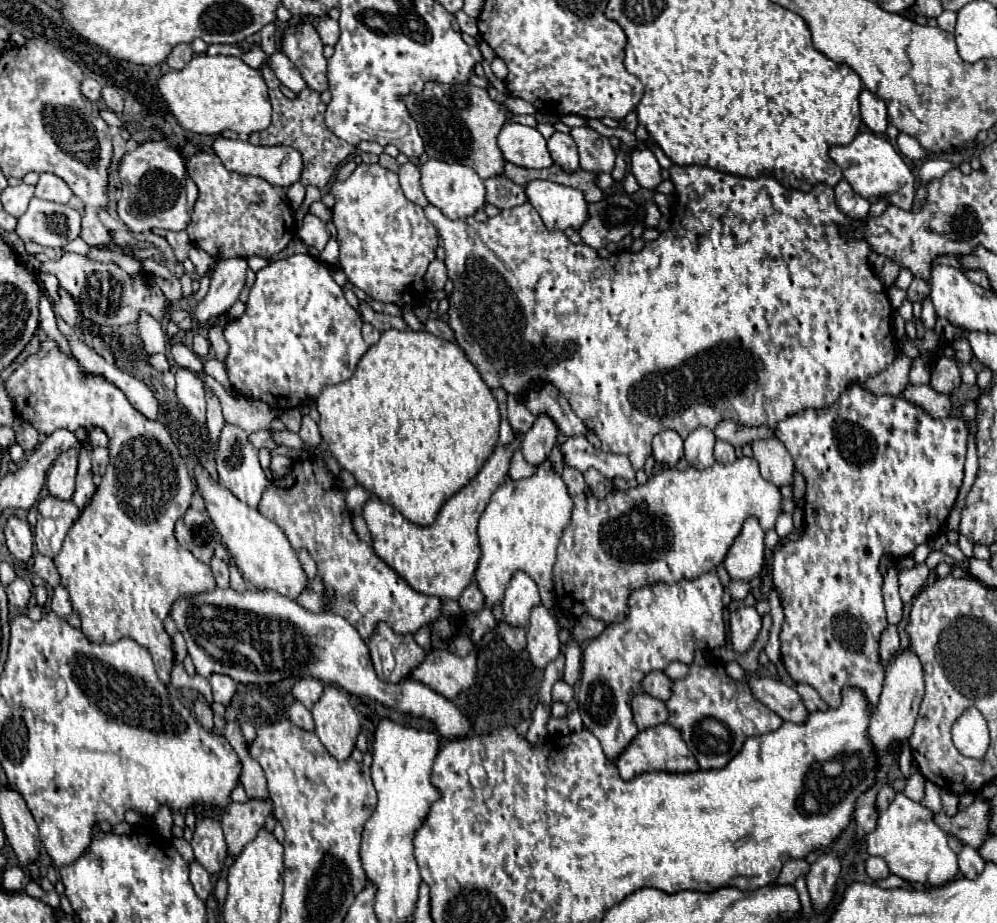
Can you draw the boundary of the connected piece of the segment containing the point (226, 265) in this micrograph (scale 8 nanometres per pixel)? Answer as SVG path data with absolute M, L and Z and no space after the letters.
M244 258L218 260L218 266L212 274L210 290L194 310L194 322L198 328L208 328L210 322L232 308L232 304L240 296L240 290L244 288L246 270L248 264Z

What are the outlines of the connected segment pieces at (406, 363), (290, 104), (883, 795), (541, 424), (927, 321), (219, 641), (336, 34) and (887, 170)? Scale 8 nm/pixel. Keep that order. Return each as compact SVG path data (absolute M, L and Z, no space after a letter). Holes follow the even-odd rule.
M394 328L386 330L378 344L370 346L368 352L360 358L358 362L358 368L354 372L354 376L346 382L340 382L340 384L334 384L334 386L326 386L320 396L316 398L316 408L320 412L320 422L318 422L318 430L320 430L320 436L322 436L322 444L328 448L328 452L338 460L340 468L348 470L356 482L368 490L372 496L380 498L382 502L388 502L392 504L396 510L400 510L400 514L404 518L408 518L410 522L418 524L418 526L430 526L436 518L436 514L440 512L442 504L452 498L460 488L464 488L478 472L480 468L484 466L484 462L490 458L490 454L494 452L496 448L496 442L498 442L498 426L500 426L500 414L498 414L498 404L496 404L496 398L492 396L490 388L482 382L478 370L472 366L472 362L464 356L464 352L460 348L456 348L456 344L448 342L448 340L442 340L430 332L414 332L414 330L408 330L408 332L398 332Z
M264 64L260 68L266 84L268 84L268 92L270 92L270 98L272 98L272 124L262 130L262 132L254 132L248 140L252 144L258 144L258 146L274 146L274 144L286 144L286 146L292 146L296 148L302 158L304 158L304 170L302 170L302 186L318 186L318 188L324 188L334 170L350 156L356 152L356 146L336 138L324 124L324 112L326 112L326 104L320 100L320 94L306 88L302 94L298 94L296 100L288 100L284 98L284 94L280 92L280 80L274 76L270 64Z
M886 782L886 784L882 784L882 788L878 790L878 798L876 798L876 808L882 812L884 808L888 808L888 804L894 800L894 796L896 796L896 792L894 792L894 788L892 788L892 784L890 782Z
M538 416L534 426L522 438L522 454L528 464L540 466L556 444L556 424L548 416Z
M925 298L922 304L923 306L922 306L921 316L920 316L920 321L926 329L929 329L929 327L935 326L938 316L929 298Z
M214 588L212 592L178 598L172 604L170 616L186 640L196 674L204 678L210 674L226 674L242 684L272 684L292 674L312 674L312 678L324 684L338 684L350 694L366 696L406 714L430 718L436 722L440 736L454 738L468 732L468 718L452 702L422 682L412 678L400 684L382 682L372 668L368 646L356 628L338 614L314 614L294 600L276 596L276 592L234 592L232 588ZM328 628L332 628L330 638L326 634ZM300 644L306 644L306 656L302 656Z
M326 16L326 18L322 18L320 22L318 22L318 34L320 34L320 40L322 40L322 44L326 44L326 46L336 46L336 42L338 42L338 38L340 38L340 30L338 30L338 22L336 20L332 20L330 16Z
M872 132L858 134L848 146L834 146L830 148L830 158L842 168L844 180L852 186L856 194L862 198L876 202L880 198L888 198L894 206L902 210L910 210L914 204L914 176L910 168L904 164L902 156L896 148L882 136Z

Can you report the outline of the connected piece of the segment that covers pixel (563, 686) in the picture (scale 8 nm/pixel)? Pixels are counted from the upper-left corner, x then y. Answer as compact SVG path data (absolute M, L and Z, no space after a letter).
M558 680L554 686L552 686L552 700L554 702L564 702L568 704L574 696L574 688L568 686L564 680Z

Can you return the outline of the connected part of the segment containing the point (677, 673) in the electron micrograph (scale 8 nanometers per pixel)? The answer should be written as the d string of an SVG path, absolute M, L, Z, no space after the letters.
M672 662L672 664L668 664L666 670L664 670L664 674L666 674L668 678L672 678L672 680L678 680L678 678L684 676L686 672L688 672L688 666L684 666L684 664L680 664L680 662Z

